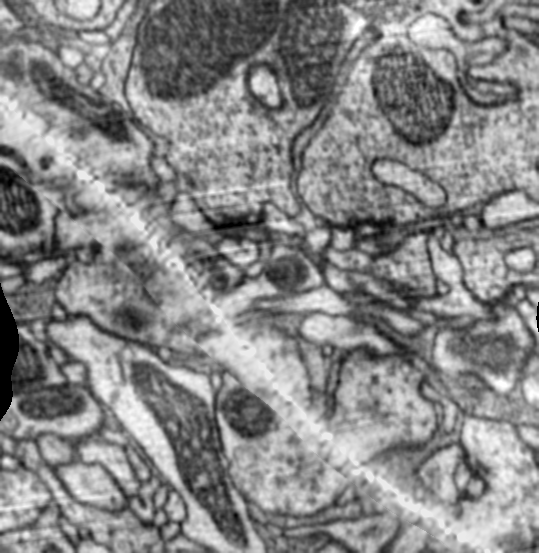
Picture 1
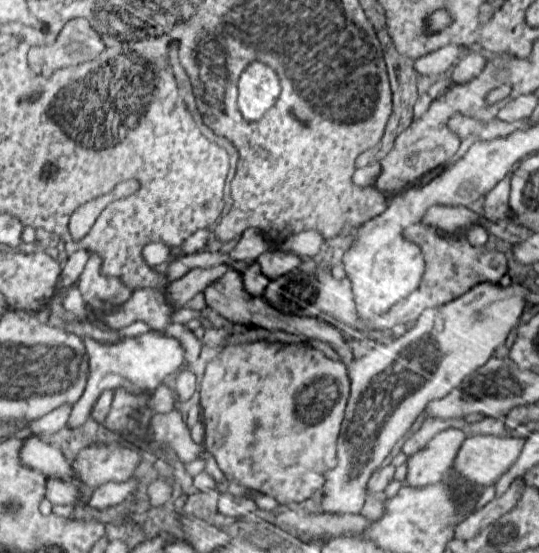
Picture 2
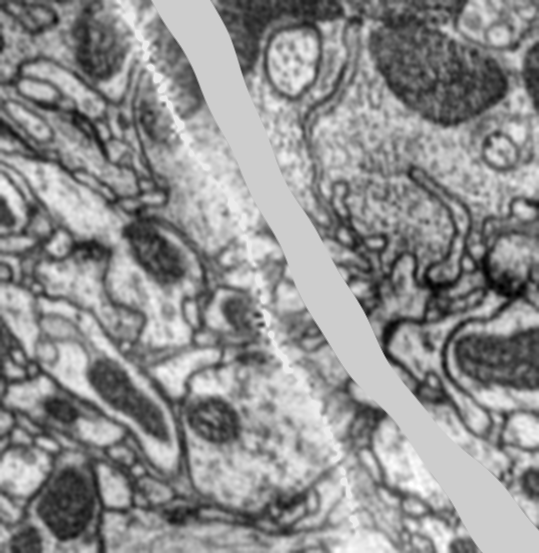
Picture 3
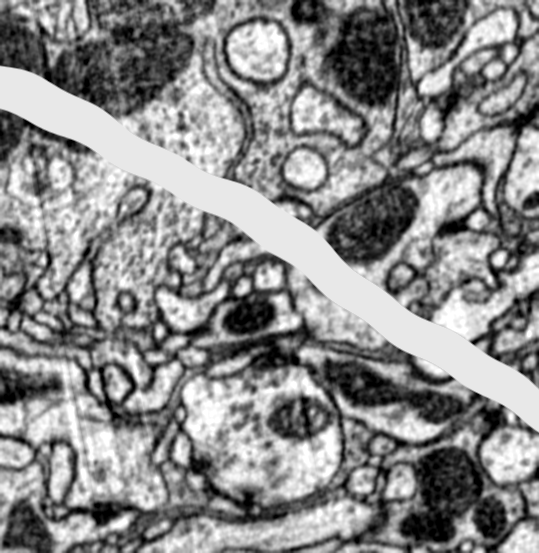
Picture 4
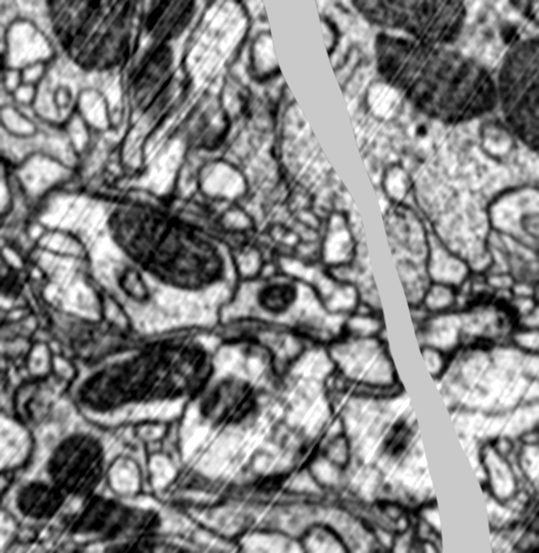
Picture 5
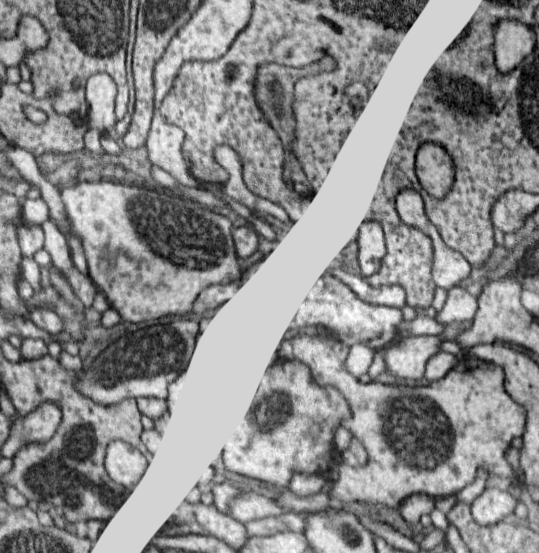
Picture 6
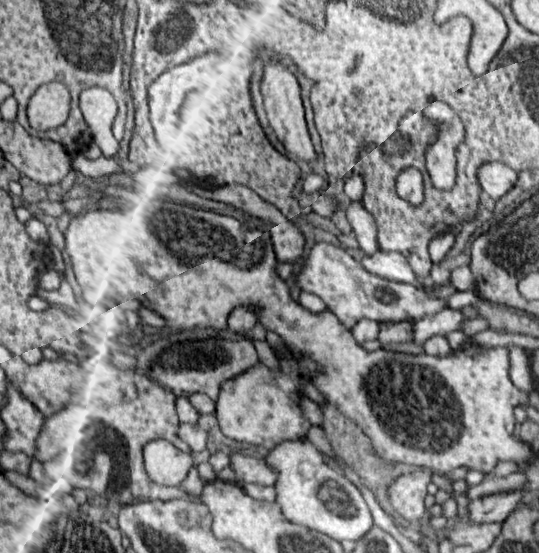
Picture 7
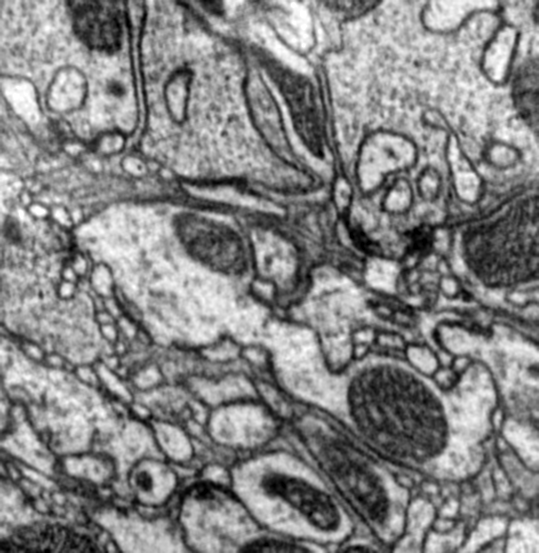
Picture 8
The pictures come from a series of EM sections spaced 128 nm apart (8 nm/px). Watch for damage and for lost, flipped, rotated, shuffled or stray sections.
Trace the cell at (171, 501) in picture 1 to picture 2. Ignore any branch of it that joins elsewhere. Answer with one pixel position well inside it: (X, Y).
(378, 481)

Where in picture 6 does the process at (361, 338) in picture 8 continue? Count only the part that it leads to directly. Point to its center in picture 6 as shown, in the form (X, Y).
(360, 358)

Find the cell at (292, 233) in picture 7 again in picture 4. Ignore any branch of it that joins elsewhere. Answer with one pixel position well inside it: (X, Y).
(268, 276)

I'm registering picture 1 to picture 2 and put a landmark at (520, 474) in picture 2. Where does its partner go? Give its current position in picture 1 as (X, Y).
(39, 492)

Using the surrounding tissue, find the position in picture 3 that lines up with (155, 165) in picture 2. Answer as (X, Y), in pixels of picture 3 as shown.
(390, 148)

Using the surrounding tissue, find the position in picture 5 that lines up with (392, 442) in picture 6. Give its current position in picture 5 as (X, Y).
(363, 437)

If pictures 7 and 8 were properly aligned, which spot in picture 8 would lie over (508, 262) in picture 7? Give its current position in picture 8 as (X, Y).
(492, 275)

